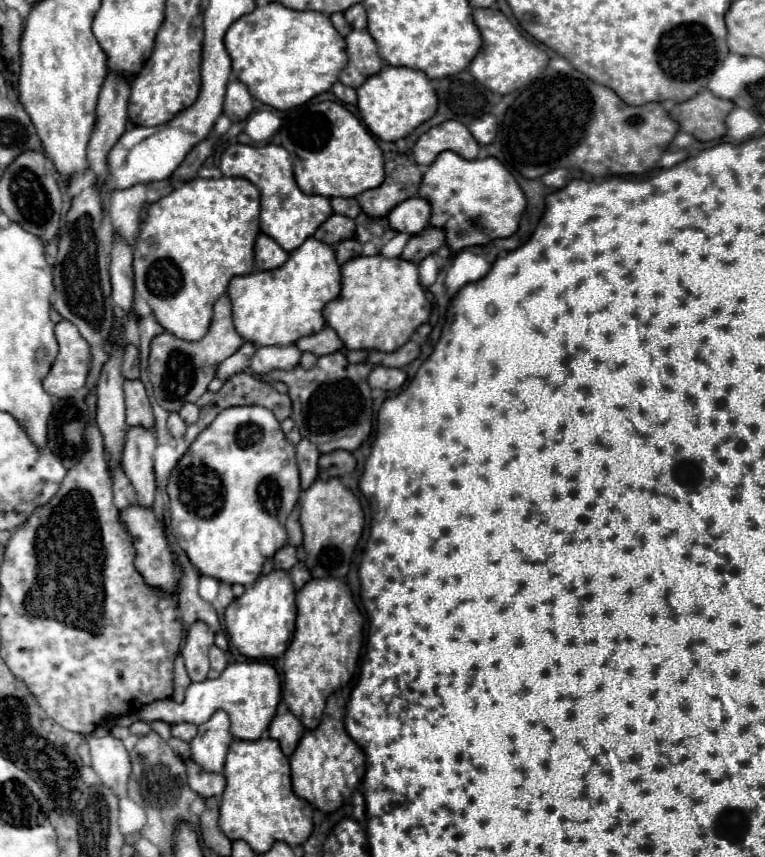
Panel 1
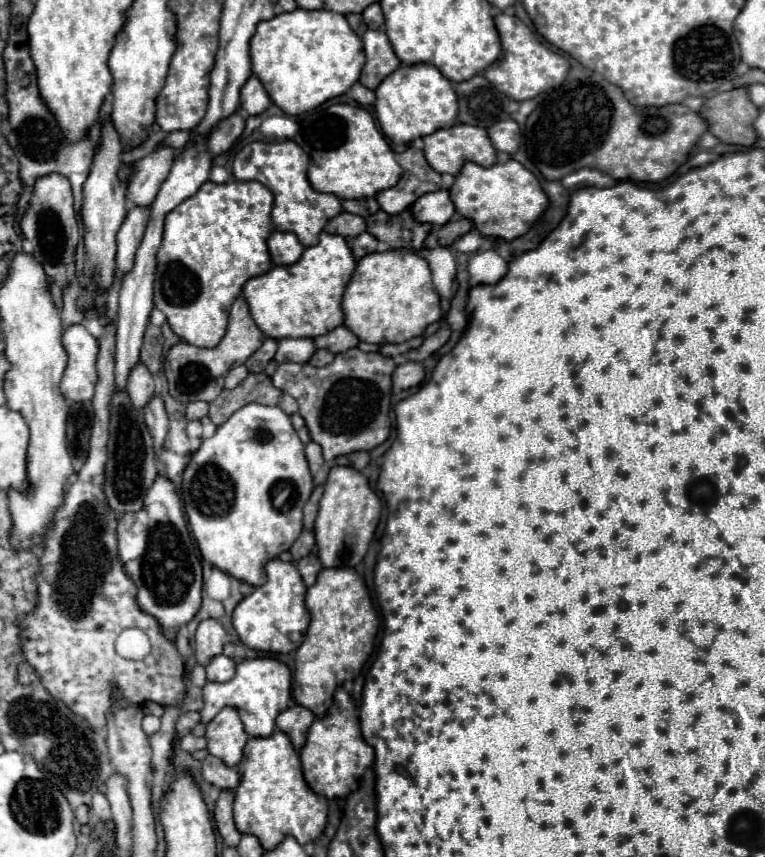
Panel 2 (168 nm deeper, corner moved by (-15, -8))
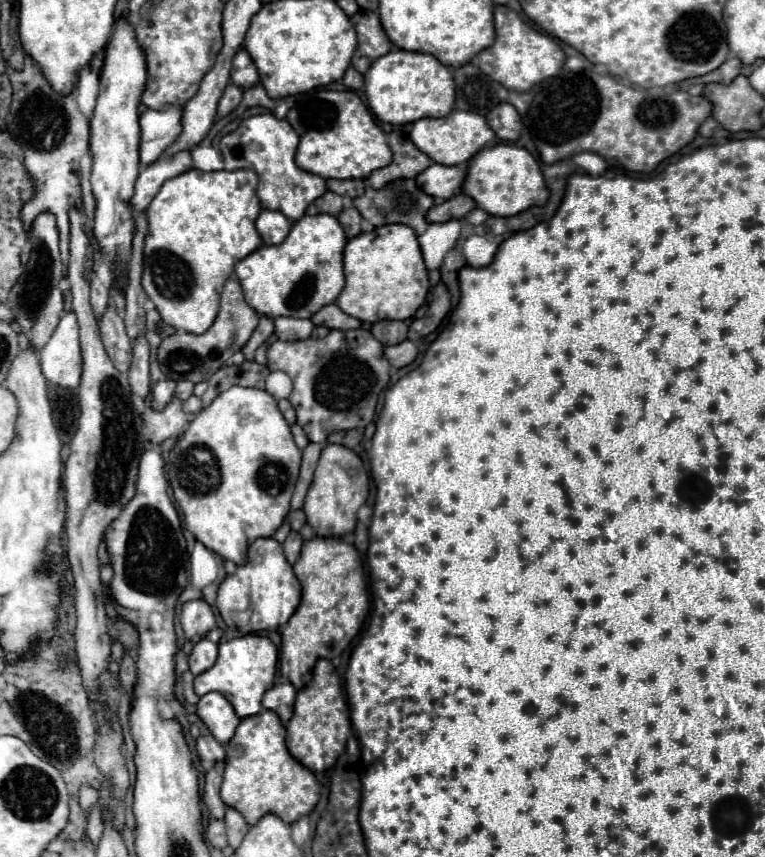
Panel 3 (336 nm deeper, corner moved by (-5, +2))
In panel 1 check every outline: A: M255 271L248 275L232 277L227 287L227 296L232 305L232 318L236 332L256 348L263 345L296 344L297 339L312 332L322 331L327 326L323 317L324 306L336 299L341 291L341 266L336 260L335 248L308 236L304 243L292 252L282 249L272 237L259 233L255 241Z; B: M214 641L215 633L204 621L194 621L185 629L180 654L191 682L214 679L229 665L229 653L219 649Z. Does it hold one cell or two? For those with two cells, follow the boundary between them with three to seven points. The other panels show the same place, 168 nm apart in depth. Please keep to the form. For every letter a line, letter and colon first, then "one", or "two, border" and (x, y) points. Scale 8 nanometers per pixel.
A: two, border (289, 252), (287, 258), (279, 266), (271, 267), (267, 270), (255, 270)
B: two, border (213, 643), (208, 649), (209, 667), (206, 674), (207, 678)

